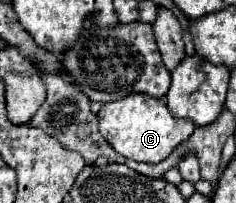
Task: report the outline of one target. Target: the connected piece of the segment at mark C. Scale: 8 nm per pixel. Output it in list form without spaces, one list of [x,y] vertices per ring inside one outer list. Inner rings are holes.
[[[134,93],[112,103],[104,103],[98,113],[98,119],[100,133],[120,155],[146,163],[158,163],[164,157],[168,157],[176,145],[180,145],[184,139],[192,135],[196,127],[192,121],[176,119],[168,111],[164,99],[150,97],[146,93]]]

